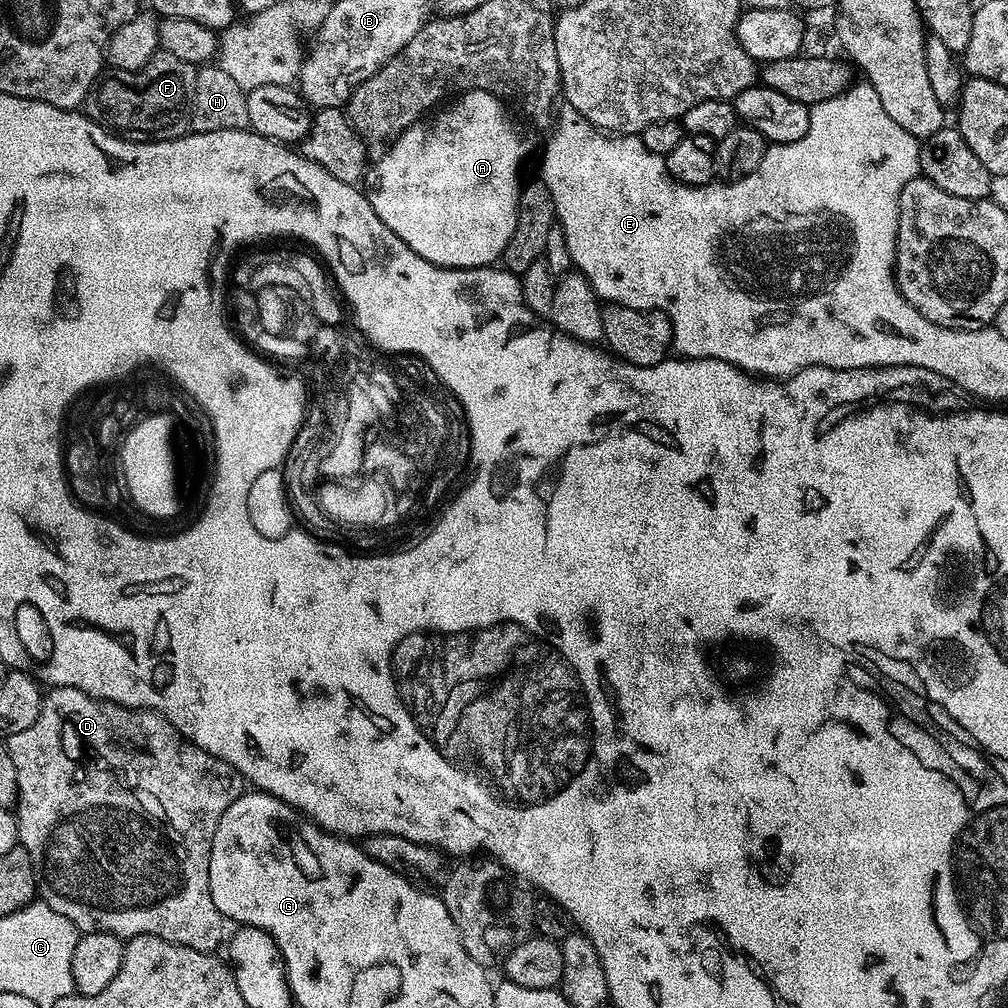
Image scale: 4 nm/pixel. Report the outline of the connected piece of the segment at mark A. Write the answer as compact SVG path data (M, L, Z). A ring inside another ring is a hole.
M473 90L459 93L455 99L445 103L439 111L432 114L437 114L437 116L429 115L427 118L409 126L397 140L391 141L381 151L385 152L381 154L380 161L373 168L371 165L366 195L370 206L374 206L374 214L378 214L378 218L382 218L384 225L394 234L398 234L398 238L402 238L402 242L406 242L406 246L410 246L410 250L414 250L414 254L426 258L426 262L437 264L443 268L487 268L495 265L503 257L506 242L510 242L510 234L514 234L514 226L518 222L518 214L520 213L522 180L516 177L520 172L516 163L524 156L524 140L520 137L520 132L516 129L511 114L504 108L507 108L505 101L494 95L493 92Z

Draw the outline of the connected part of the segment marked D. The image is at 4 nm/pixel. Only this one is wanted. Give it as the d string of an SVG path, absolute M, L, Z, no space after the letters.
M49 687L40 705L38 718L26 730L7 737L10 758L14 758L14 770L18 770L18 798L16 799L16 821L20 835L19 847L30 854L30 862L38 877L38 896L50 910L58 910L62 918L70 918L81 933L109 932L121 938L133 936L157 936L172 944L190 946L199 952L217 951L216 947L226 940L226 921L220 915L214 898L210 898L210 850L214 830L230 802L244 795L246 781L243 776L226 762L214 758L206 750L191 744L183 734L159 712L149 712L143 708L123 708L109 700L95 700L90 694L73 688Z

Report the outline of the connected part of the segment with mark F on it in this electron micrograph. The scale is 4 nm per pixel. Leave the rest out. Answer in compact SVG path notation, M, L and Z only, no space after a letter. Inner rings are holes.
M163 50L142 66L142 70L108 70L90 86L88 97L84 99L82 111L96 124L107 125L113 133L126 134L127 139L143 142L145 140L177 140L189 131L192 123L192 95L196 81L196 68Z

